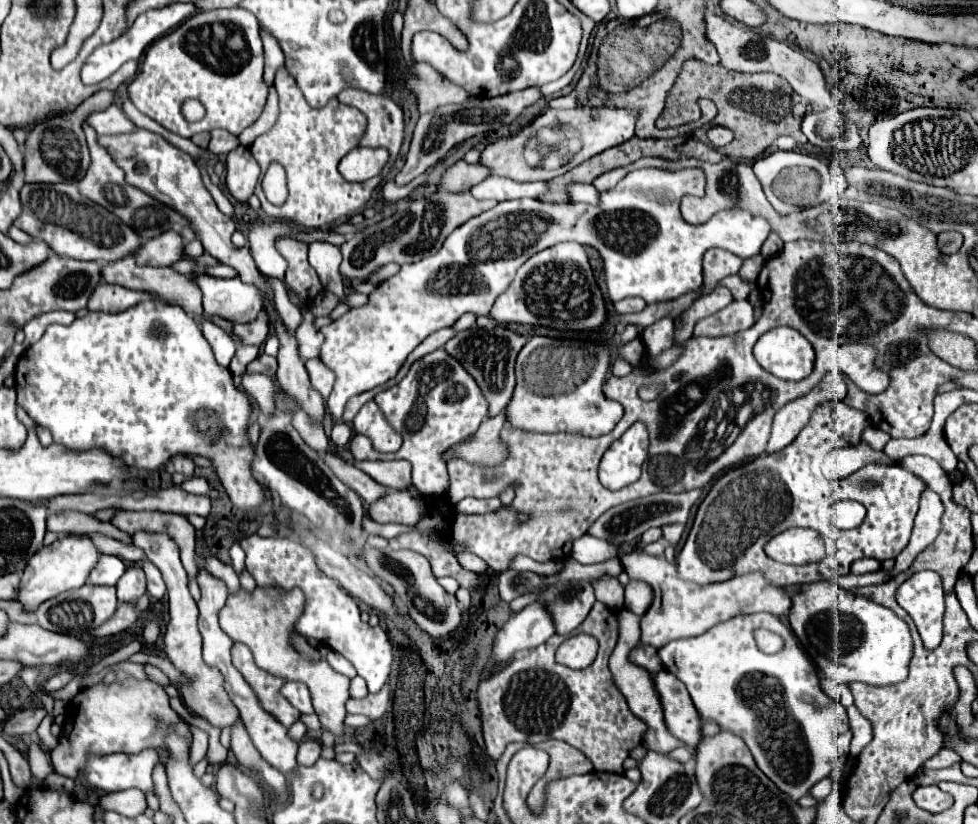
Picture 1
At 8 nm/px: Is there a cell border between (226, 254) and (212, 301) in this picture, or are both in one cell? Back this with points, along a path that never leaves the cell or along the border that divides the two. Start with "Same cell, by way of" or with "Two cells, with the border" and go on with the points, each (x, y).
Two cells, with the border (238, 276), (238, 278), (241, 279), (242, 282), (250, 283), (254, 286), (257, 286), (260, 290), (262, 290), (264, 295)

